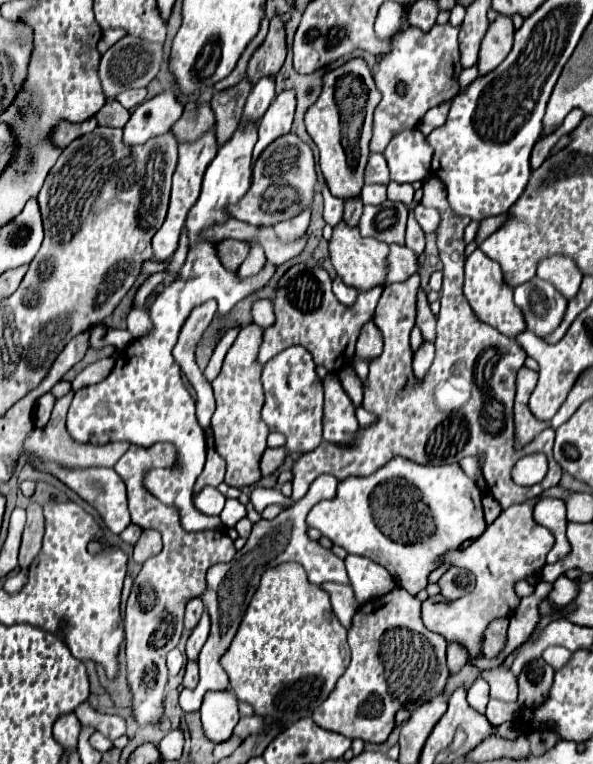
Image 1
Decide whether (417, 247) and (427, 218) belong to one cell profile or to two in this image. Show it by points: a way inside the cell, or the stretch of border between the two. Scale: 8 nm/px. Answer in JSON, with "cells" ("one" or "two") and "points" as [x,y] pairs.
{"cells":"two","points":[[412,207],[413,216],[415,216],[417,224],[422,228],[422,231],[424,231],[425,234]]}

